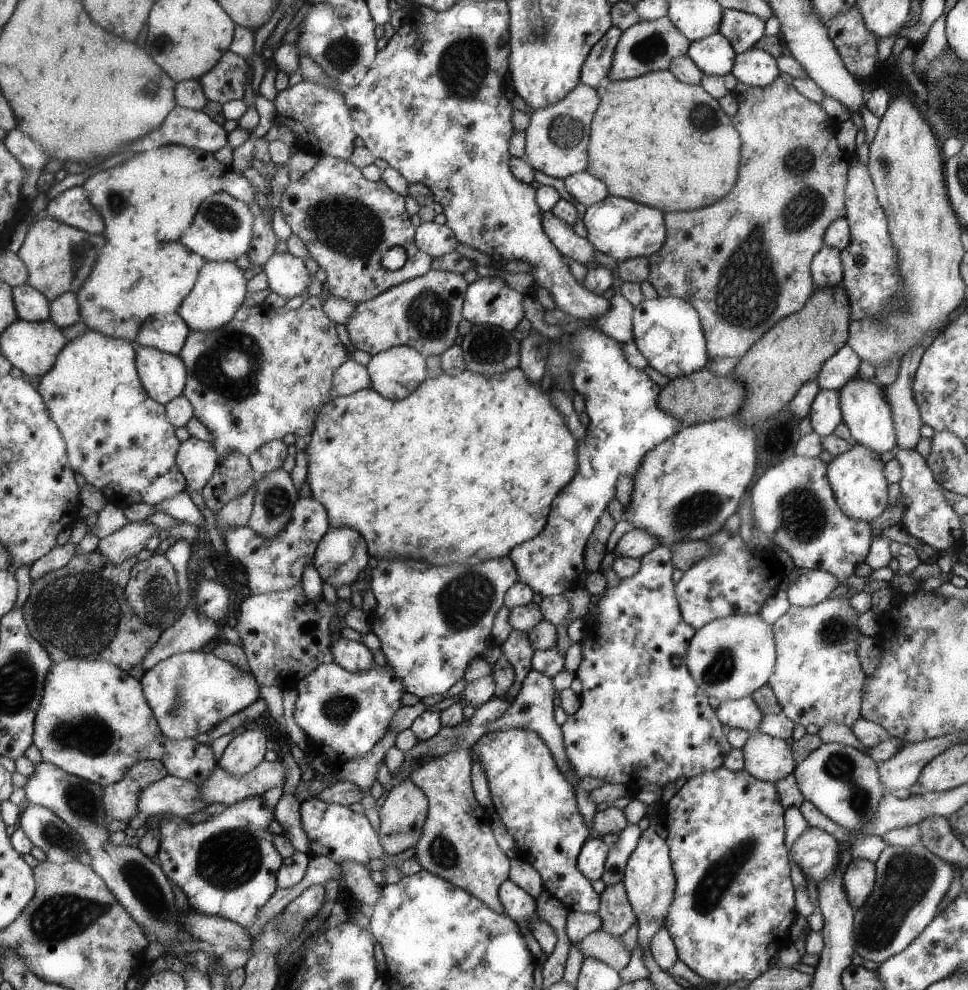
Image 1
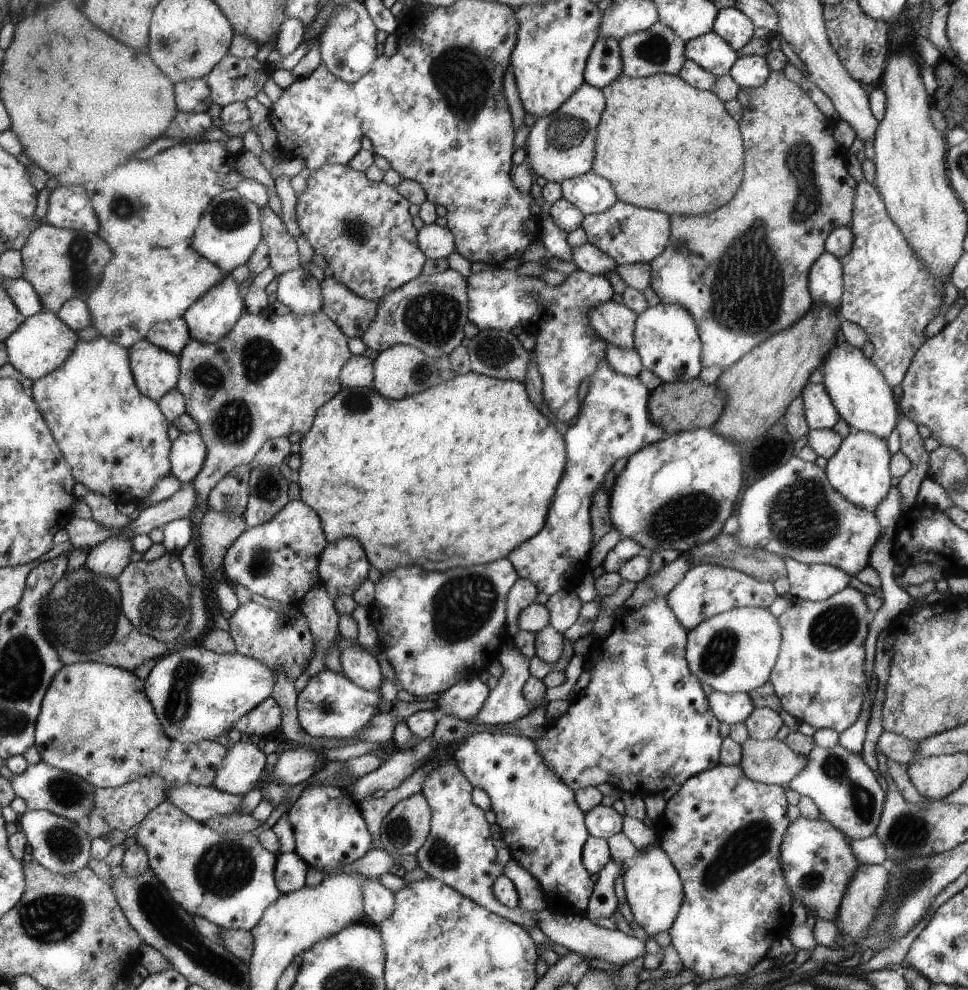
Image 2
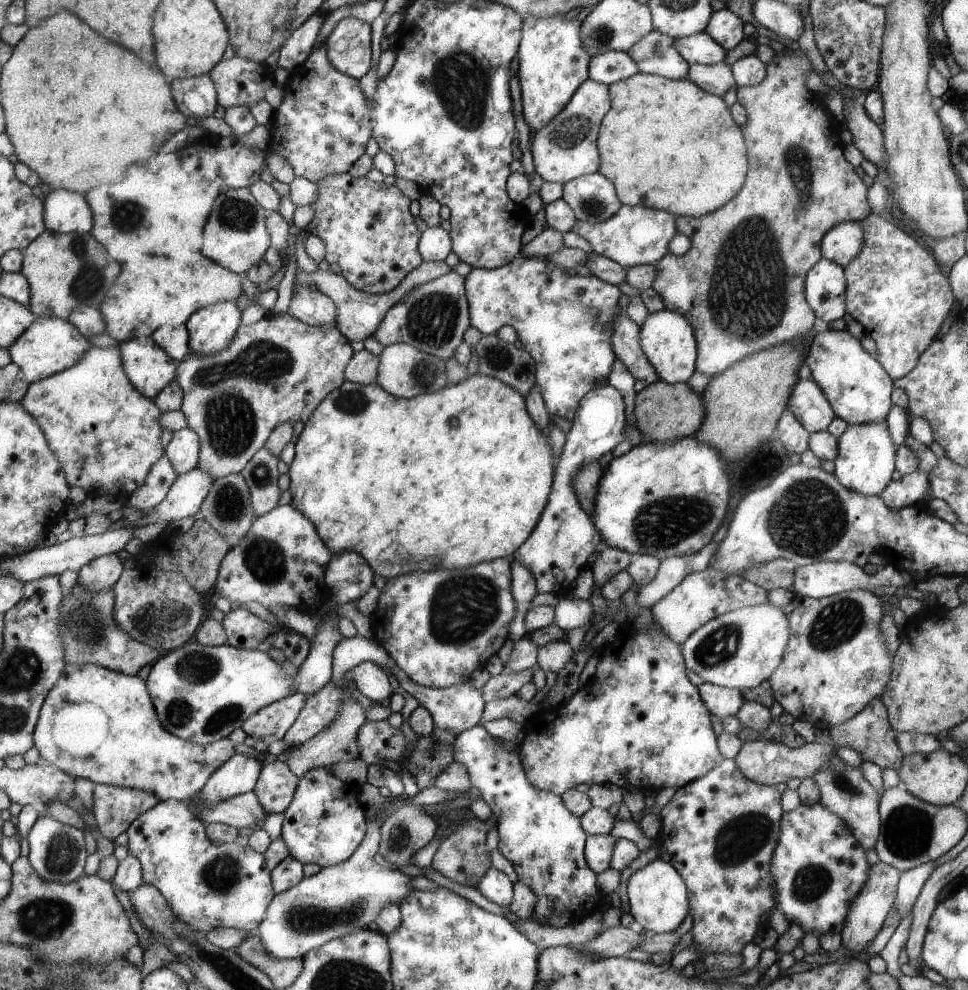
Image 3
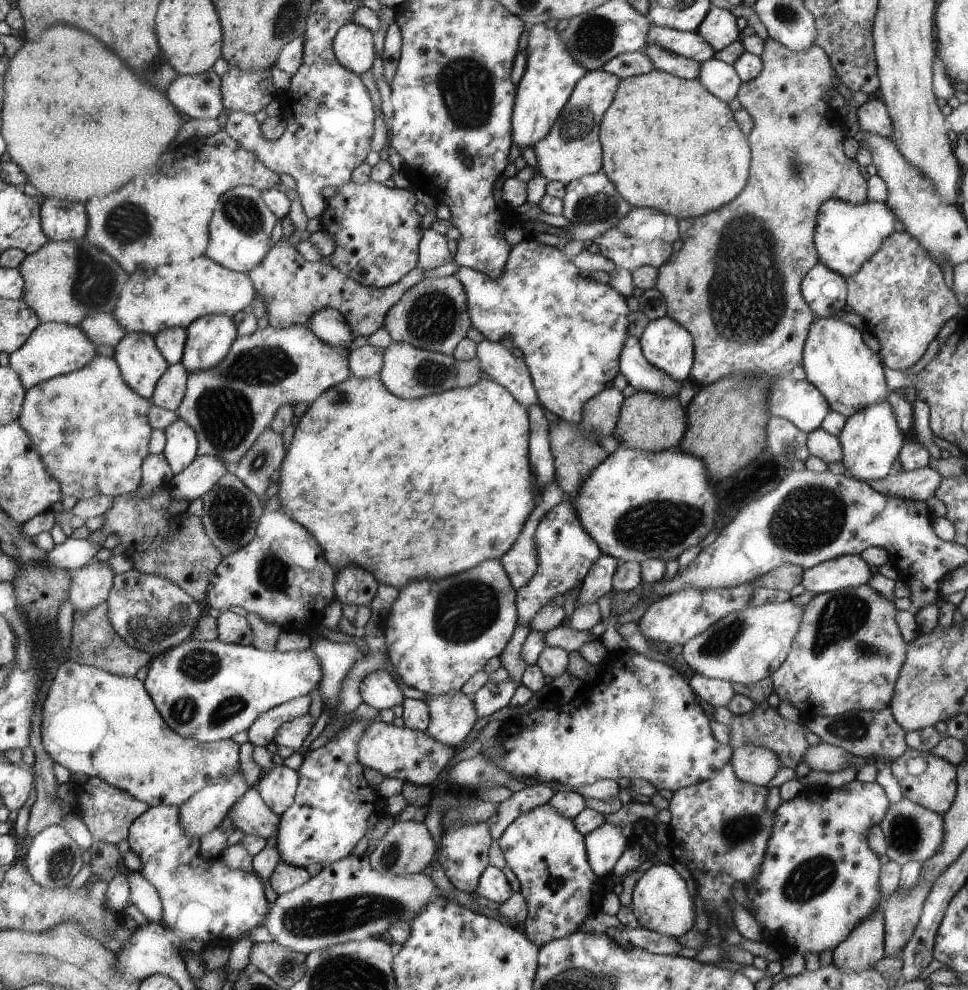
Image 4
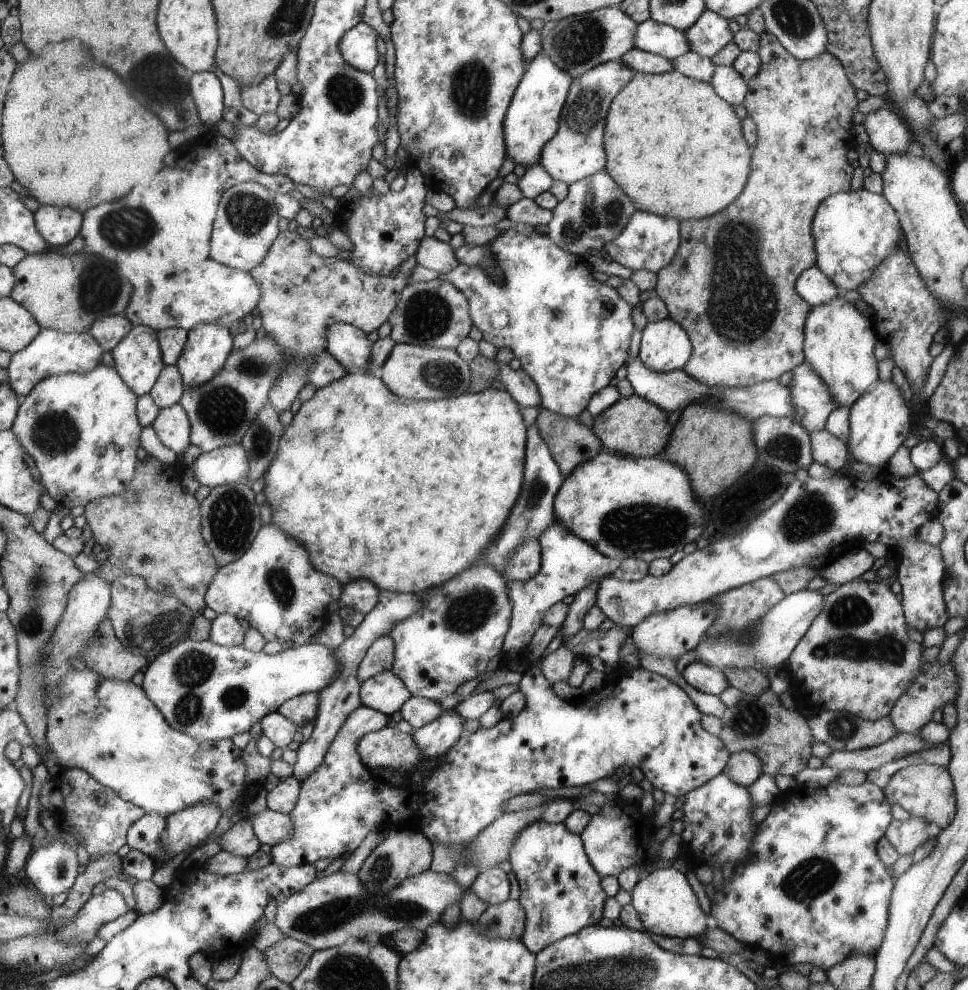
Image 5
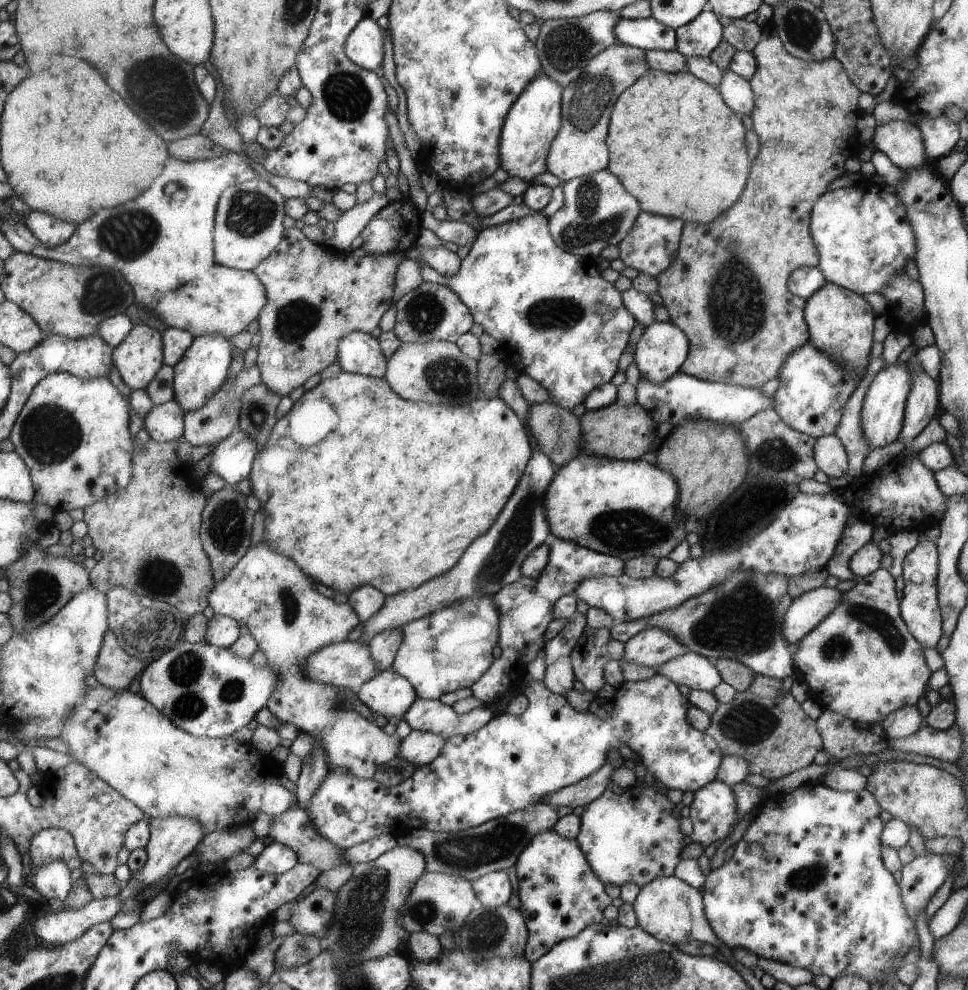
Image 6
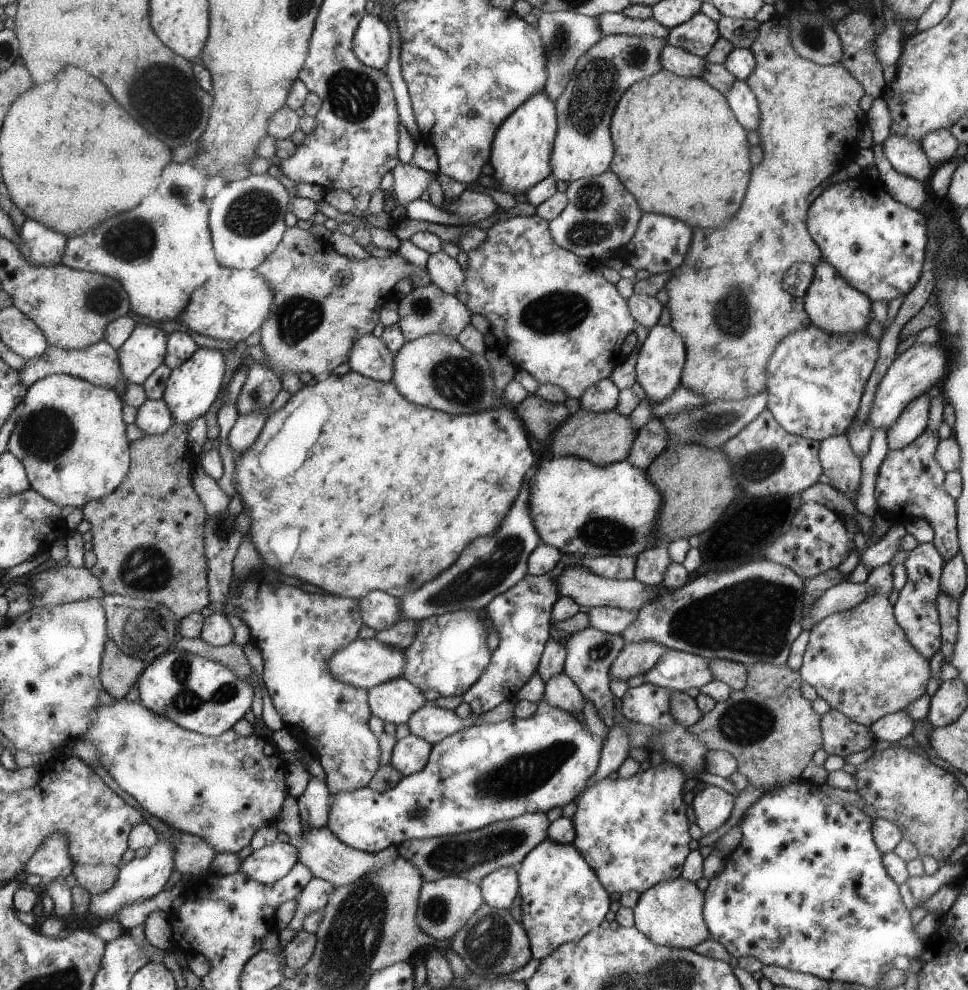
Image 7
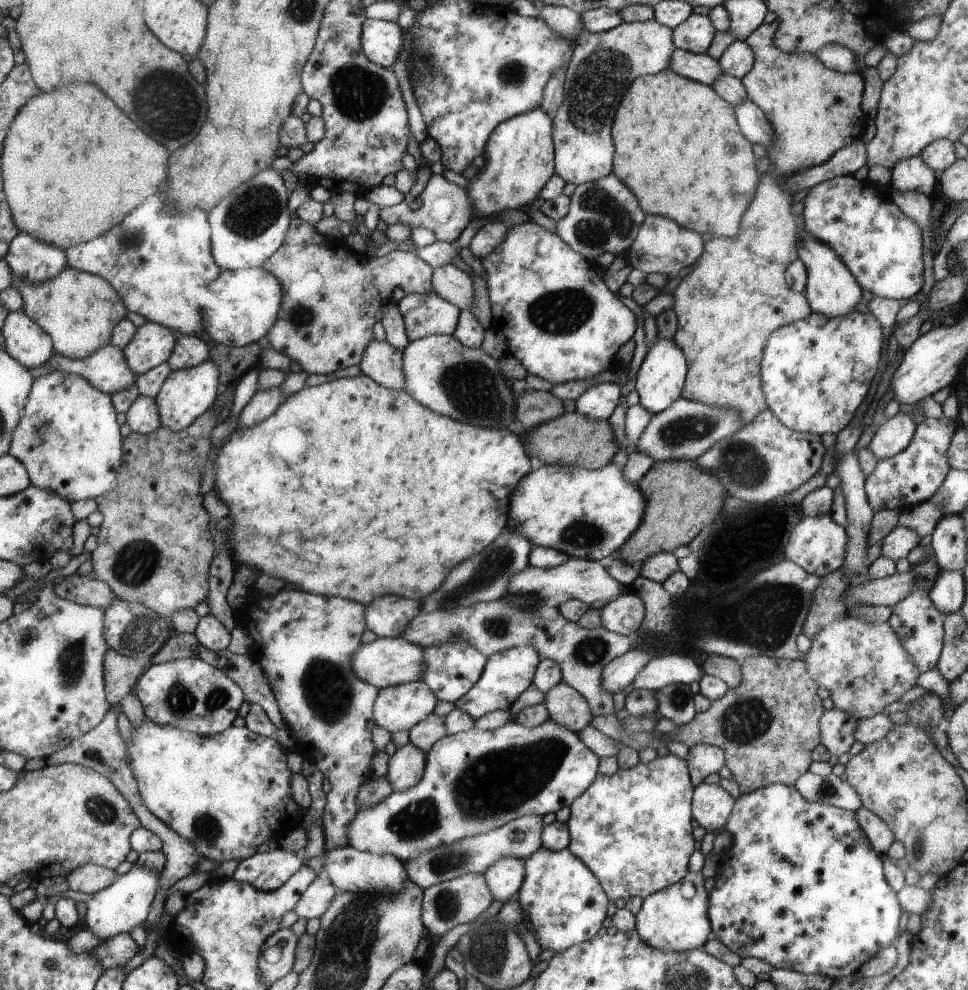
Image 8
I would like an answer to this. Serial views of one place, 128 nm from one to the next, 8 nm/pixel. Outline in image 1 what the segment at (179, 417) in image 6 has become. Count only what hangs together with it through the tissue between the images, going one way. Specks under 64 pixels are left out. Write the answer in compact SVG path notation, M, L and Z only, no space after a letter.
M190 436L180 444L174 458L175 464L186 480L187 494L199 492L209 480L218 456L211 443L195 437Z

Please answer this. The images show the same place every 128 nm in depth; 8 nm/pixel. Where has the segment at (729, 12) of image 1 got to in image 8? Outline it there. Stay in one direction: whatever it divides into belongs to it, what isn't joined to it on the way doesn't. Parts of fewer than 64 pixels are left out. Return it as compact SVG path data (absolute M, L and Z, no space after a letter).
M691 13L682 23L673 28L675 49L705 55L716 33L709 16Z

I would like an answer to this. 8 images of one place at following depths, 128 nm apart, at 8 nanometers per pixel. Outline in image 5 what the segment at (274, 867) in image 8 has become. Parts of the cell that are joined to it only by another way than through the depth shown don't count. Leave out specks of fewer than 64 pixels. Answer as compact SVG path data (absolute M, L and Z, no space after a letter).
M527 665L524 670L519 683L517 683L518 689L524 693L526 701L523 710L516 714L513 718L503 719L501 718L496 724L493 724L490 728L479 728L475 732L461 734L461 736L454 742L454 745L450 749L447 749L443 753L443 758L438 763L430 763L429 771L432 773L428 777L424 777L420 782L407 781L401 786L391 786L381 784L381 782L375 782L371 772L363 770L362 764L360 763L359 757L357 756L355 745L356 742L365 734L371 731L381 729L383 726L389 725L389 717L385 716L379 711L373 710L372 708L359 705L339 727L337 734L333 737L333 740L327 747L327 752L324 754L322 763L310 774L309 777L303 779L300 784L300 791L298 792L298 802L295 803L294 808L289 813L292 816L292 834L286 841L276 844L271 847L269 853L270 862L283 868L296 867L302 864L313 863L319 858L332 858L335 859L344 853L352 853L355 848L359 846L359 843L366 838L367 834L377 829L378 826L382 831L387 831L389 827L403 829L405 826L411 830L417 829L423 833L423 836L428 837L432 842L438 843L453 843L454 845L464 845L467 841L474 839L474 836L483 828L486 827L492 820L498 818L501 813L502 807L506 801L511 800L515 795L522 795L523 793L530 793L533 790L541 790L541 788L557 788L560 786L583 786L590 782L595 782L599 778L609 777L614 775L614 770L618 766L628 766L630 769L635 766L639 768L642 774L649 780L653 788L658 788L661 792L668 792L671 796L684 796L686 792L693 791L694 788L701 787L708 780L714 778L722 772L723 767L726 766L727 759L730 758L730 751L726 748L726 745L719 740L717 735L713 736L713 733L708 733L702 728L700 724L701 713L698 708L695 708L694 702L691 702L689 696L675 683L661 676L657 673L652 673L646 669L642 669L640 666L633 668L633 670L627 670L617 666L614 671L607 676L605 686L599 689L595 693L586 694L583 699L572 699L565 701L551 690L550 684L547 679L543 676L539 667Z

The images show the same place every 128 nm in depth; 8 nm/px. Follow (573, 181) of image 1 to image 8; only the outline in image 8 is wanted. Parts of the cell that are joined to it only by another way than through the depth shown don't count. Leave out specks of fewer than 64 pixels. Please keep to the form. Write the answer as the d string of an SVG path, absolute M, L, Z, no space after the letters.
M612 172L594 183L575 185L569 198L567 214L555 221L555 234L588 262L593 263L593 258L603 252L611 252L615 256L626 252L638 236L642 220L646 218L630 189Z

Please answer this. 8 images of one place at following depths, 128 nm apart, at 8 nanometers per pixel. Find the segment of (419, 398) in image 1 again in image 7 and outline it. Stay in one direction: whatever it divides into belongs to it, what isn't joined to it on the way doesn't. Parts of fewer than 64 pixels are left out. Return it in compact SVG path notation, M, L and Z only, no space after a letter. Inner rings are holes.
M351 370L341 376L330 374L313 386L307 384L297 390L281 408L267 416L252 443L234 458L234 490L240 498L243 512L250 518L249 540L265 562L265 567L279 575L295 576L307 584L313 584L325 594L349 596L355 600L359 600L369 590L383 590L399 599L411 591L417 591L427 580L435 578L455 562L457 554L469 542L473 542L477 536L489 536L499 528L524 482L525 472L535 460L529 450L525 430L521 428L521 419L507 410L506 404L494 411L476 414L477 416L451 416L417 406L408 401L389 381L382 383ZM299 444L303 454L301 468L297 468Z

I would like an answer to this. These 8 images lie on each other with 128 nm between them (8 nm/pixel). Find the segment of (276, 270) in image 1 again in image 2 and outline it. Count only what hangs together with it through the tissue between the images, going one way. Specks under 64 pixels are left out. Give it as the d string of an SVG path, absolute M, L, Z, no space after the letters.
M301 266L276 275L276 300L298 315L311 315L324 302L321 283Z

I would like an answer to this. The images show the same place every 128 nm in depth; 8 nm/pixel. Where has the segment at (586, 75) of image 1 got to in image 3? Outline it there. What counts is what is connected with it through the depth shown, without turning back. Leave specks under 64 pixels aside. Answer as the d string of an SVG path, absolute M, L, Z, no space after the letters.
M609 51L590 58L590 79L610 85L638 72L636 62L623 51Z

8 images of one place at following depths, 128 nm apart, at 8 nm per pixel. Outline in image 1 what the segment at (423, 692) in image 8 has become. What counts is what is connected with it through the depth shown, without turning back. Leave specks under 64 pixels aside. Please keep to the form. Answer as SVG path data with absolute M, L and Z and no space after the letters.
M343 634L329 650L330 660L352 673L369 671L374 664L371 651L359 641L343 638Z

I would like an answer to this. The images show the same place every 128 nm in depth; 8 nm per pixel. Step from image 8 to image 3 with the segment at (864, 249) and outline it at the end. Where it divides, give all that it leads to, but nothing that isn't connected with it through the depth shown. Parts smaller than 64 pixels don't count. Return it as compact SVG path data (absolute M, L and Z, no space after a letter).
M844 220L831 227L821 240L823 259L845 267L851 263L864 246L864 228L857 221Z

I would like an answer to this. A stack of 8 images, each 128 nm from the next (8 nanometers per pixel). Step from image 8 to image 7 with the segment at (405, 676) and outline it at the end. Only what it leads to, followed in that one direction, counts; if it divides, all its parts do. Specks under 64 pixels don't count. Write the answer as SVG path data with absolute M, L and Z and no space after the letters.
M355 639L349 643L328 661L328 671L332 677L339 679L346 685L353 685L356 689L368 689L378 684L385 683L386 680L398 679L403 676L406 658L403 650L385 645L375 639Z

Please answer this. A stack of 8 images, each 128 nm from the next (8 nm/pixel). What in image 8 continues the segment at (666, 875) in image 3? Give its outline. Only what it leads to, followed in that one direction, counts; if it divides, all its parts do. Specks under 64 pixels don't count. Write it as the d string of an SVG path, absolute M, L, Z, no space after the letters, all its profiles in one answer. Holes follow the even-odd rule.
M687 873L682 880L671 883L661 891L654 892L643 898L640 909L634 914L636 923L633 930L639 933L651 948L663 952L685 952L701 947L707 941L709 934L709 922L707 922L707 892L703 888L703 876L701 873ZM683 882L691 884L693 896L684 898L681 895L681 886L687 886Z

